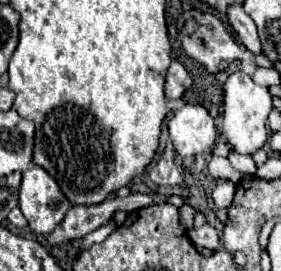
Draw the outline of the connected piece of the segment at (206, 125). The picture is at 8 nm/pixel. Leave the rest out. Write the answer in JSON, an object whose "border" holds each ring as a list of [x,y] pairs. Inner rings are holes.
{"border":[[[184,105],[178,109],[176,115],[168,121],[168,131],[176,153],[182,157],[206,153],[216,143],[214,119],[202,105]]]}

